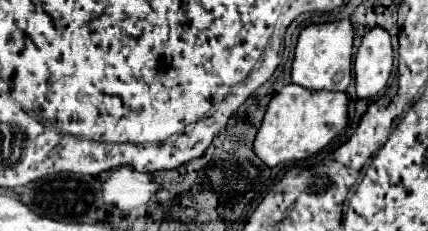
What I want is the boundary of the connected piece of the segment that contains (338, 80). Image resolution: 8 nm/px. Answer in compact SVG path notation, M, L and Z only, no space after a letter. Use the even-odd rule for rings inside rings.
M351 20L305 26L297 38L291 80L309 90L347 90L347 86L351 84L353 36L355 34Z

